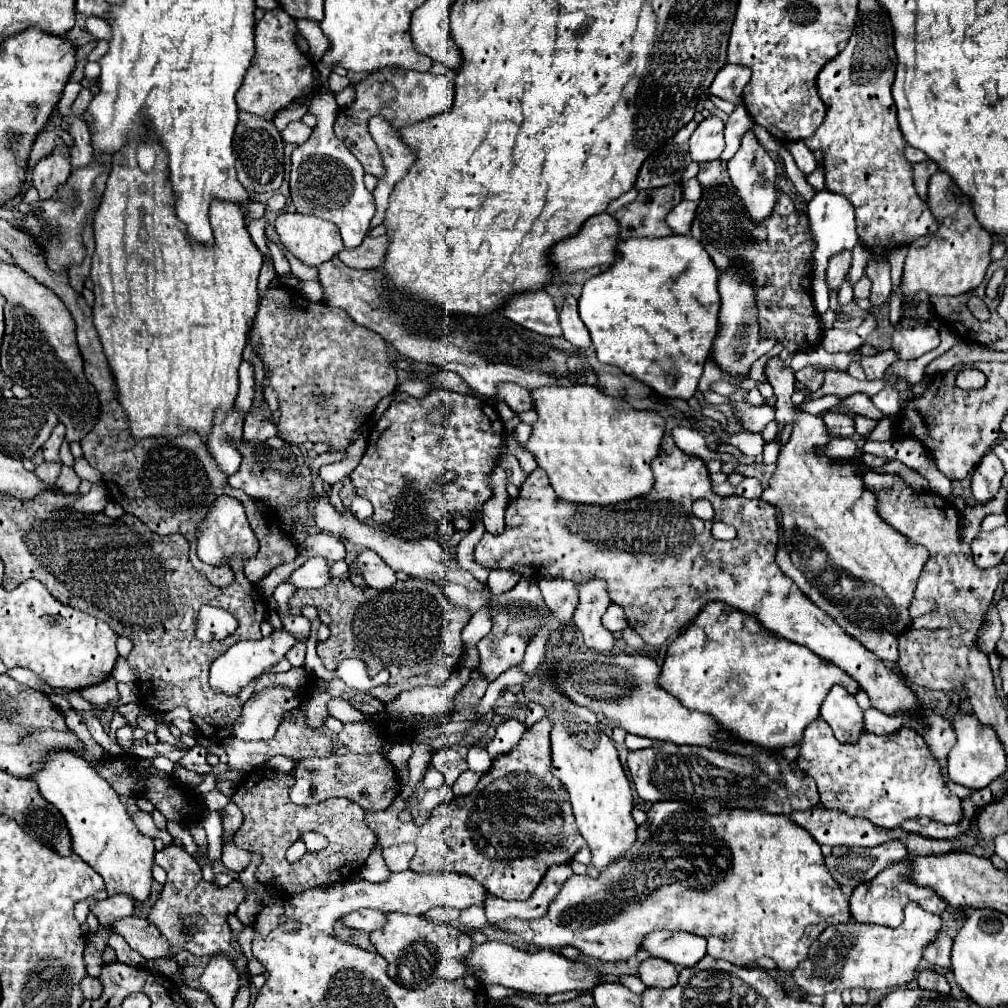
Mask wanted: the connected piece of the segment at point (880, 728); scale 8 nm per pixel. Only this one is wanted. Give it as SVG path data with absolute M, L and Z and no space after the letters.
M869 708L863 712L863 722L867 726L867 732L885 736L885 734L893 734L895 730L899 730L903 726L903 718L901 716L885 716L883 712L879 712L877 708Z

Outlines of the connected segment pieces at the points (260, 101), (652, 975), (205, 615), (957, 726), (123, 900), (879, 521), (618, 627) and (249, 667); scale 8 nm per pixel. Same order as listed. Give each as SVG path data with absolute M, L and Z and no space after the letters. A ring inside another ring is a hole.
M269 10L255 26L255 56L251 66L243 78L243 86L237 92L237 106L245 112L253 112L265 120L273 120L273 116L291 104L297 96L313 90L313 62L305 56L295 44L297 26L295 20L283 10Z
M647 958L639 966L639 978L649 988L671 988L677 984L677 968L671 962L663 962L659 958Z
M203 606L197 620L197 638L199 640L225 640L237 630L237 620L221 608Z
M957 708L957 712L951 718L951 728L957 736L957 744L949 752L949 778L953 782L967 786L971 790L979 790L989 786L1007 770L1007 756L999 738L995 738L995 730L983 726L973 712Z
M115 894L97 902L91 908L91 912L97 916L99 926L103 926L105 930L111 930L115 920L127 918L133 914L133 898L127 894Z
M773 356L765 364L765 376L767 376L767 382L773 386L773 392L777 398L777 402L775 402L775 422L779 426L777 440L779 440L783 428L787 424L793 424L793 432L791 432L789 440L781 446L771 484L761 496L765 502L773 504L781 512L783 542L791 556L791 562L795 564L797 570L803 572L803 576L809 580L809 584L817 592L821 592L823 598L827 598L829 602L833 602L837 606L839 604L849 606L849 610L841 610L841 612L851 624L855 624L859 628L871 628L871 630L889 630L891 634L905 632L911 626L909 606L913 602L917 578L929 558L927 550L923 550L923 546L915 546L915 544L903 540L903 534L897 534L897 530L893 526L887 526L887 522L883 522L883 518L879 518L877 498L871 490L865 488L863 478L861 478L861 474L867 470L867 464L861 462L861 456L863 456L861 450L857 450L857 454L853 458L843 460L843 462L837 462L835 458L829 458L827 454L817 452L819 448L829 444L831 436L827 434L823 418L813 416L805 410L799 410L793 404L791 396L795 392L795 382L797 382L795 370L791 366L787 366L779 356ZM845 580L857 582L851 586L865 586L865 598L859 598L855 602L855 596L849 596L845 592L845 588L841 588L841 584L845 584ZM869 588L877 590L877 596L869 596L867 594ZM887 614L907 614L907 626L897 626L897 624L889 622Z
M611 604L611 606L607 608L607 612L603 614L601 622L603 622L603 626L605 626L611 634L621 634L621 630L627 628L627 620L625 620L623 608L617 606L617 604Z
M285 628L273 630L271 636L259 640L259 642L237 642L235 646L231 646L223 656L219 656L213 666L211 666L211 676L209 676L209 684L213 690L219 690L223 694L239 694L241 688L245 688L255 676L259 676L263 670L271 668L273 664L277 664L281 658L285 658L287 650L291 646L295 646L299 642L297 636L293 636L291 632L287 632Z

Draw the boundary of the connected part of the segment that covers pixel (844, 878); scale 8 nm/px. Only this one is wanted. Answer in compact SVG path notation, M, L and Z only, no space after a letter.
M891 840L891 842L885 842L885 844L875 846L875 848L835 846L835 848L831 850L831 854L825 856L825 866L827 866L827 870L831 872L831 876L835 878L835 882L839 882L841 886L851 886L851 888L855 888L857 884L875 878L887 864L897 862L897 860L903 860L903 858L907 858L907 848L905 848L903 842L899 842L899 840L895 840L895 842Z

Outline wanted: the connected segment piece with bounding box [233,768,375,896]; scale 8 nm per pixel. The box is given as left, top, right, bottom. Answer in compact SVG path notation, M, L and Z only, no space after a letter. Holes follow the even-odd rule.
M269 768L253 770L245 782L235 788L233 800L243 810L245 822L237 832L237 848L259 852L261 864L257 866L255 878L267 886L275 886L289 896L301 894L303 890L329 886L335 882L349 880L365 864L371 848L375 846L375 834L365 826L365 810L347 798L329 798L313 806L297 806L289 800L289 788L293 786L293 774L281 774ZM301 832L319 832L327 836L329 846L317 854L305 854L299 862L289 864L285 858L287 848L299 838Z

